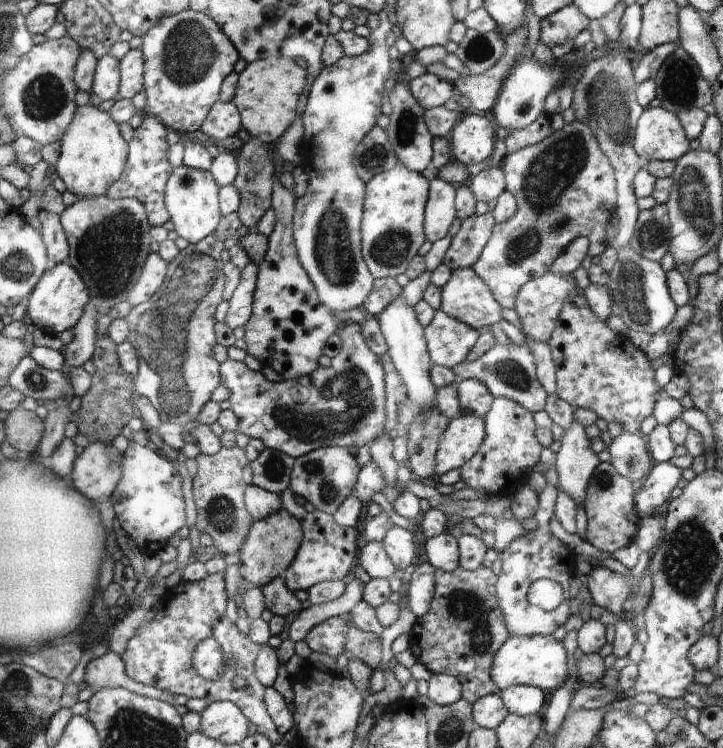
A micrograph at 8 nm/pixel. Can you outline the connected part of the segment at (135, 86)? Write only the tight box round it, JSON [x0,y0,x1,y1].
[120,49,147,98]

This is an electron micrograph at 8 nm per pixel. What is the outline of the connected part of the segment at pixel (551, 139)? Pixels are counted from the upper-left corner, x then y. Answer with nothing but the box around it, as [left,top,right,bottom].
[471,120,617,308]

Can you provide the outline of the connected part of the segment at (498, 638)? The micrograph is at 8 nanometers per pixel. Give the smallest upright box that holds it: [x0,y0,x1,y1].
[409,566,511,704]

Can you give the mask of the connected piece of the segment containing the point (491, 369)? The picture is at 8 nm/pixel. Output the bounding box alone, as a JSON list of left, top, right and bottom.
[451,341,548,413]

